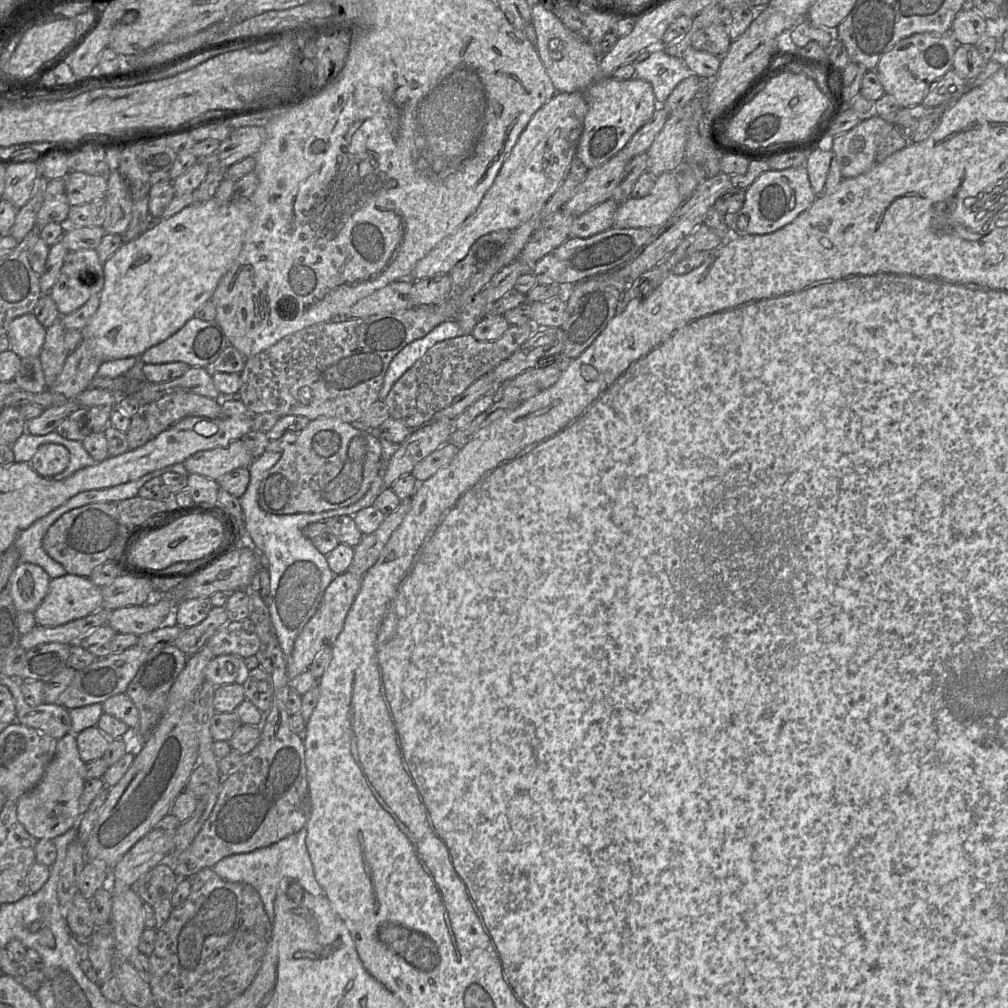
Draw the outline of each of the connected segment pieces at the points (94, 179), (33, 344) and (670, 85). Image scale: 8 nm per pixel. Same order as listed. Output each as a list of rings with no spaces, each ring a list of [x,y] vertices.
[[[70,171],[64,177],[65,192],[71,206],[103,199],[107,190],[105,175]]]
[[[27,313],[10,323],[6,335],[9,349],[22,359],[39,355],[45,341],[46,328],[33,313]]]
[[[661,47],[653,49],[646,60],[634,62],[634,69],[635,78],[645,80],[652,85],[658,105],[663,105],[675,87],[692,74],[682,59],[667,54]]]

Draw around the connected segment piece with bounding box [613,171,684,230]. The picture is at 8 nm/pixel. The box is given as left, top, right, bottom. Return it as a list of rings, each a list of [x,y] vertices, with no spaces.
[[[676,171],[655,177],[650,193],[643,198],[629,197],[619,204],[614,219],[615,228],[655,230],[664,226],[683,204],[678,189]]]

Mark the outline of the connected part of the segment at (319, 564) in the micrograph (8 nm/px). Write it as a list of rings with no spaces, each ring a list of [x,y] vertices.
[[[265,451],[257,459],[254,459],[247,468],[250,473],[249,484],[247,486],[245,493],[238,499],[241,504],[244,516],[244,528],[248,534],[249,543],[243,545],[251,545],[252,547],[254,547],[262,556],[263,562],[265,562],[265,565],[268,569],[270,576],[270,593],[266,599],[266,605],[269,610],[271,624],[277,636],[281,650],[285,658],[288,659],[292,654],[296,638],[302,631],[304,625],[318,610],[326,589],[336,576],[329,567],[326,555],[322,554],[314,546],[312,541],[304,535],[303,529],[309,524],[315,522],[325,522],[326,520],[333,517],[354,516],[358,511],[373,505],[376,500],[376,496],[380,494],[380,491],[382,489],[383,478],[377,478],[371,490],[368,492],[366,496],[364,496],[355,504],[352,504],[347,507],[318,513],[297,513],[286,515],[271,514],[269,512],[264,511],[259,506],[258,489],[264,477],[264,474],[278,462],[280,457],[281,453],[279,452]]]

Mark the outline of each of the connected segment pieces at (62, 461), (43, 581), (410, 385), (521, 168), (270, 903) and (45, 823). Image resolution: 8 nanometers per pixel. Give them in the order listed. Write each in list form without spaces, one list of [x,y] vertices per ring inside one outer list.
[[[50,443],[38,448],[30,464],[40,476],[50,478],[62,473],[69,462],[69,451],[62,445]]]
[[[19,563],[12,575],[11,596],[17,611],[34,613],[48,594],[51,578],[40,566]]]
[[[533,323],[512,325],[494,341],[479,341],[469,334],[434,344],[392,386],[385,398],[390,416],[411,430],[420,428],[481,376],[510,357],[532,336],[535,329],[539,328]]]
[[[582,92],[556,93],[544,104],[519,136],[476,210],[416,263],[412,272],[413,282],[448,274],[481,236],[502,229],[511,231],[539,216],[563,182],[576,156],[587,111],[588,105]]]
[[[306,827],[299,832],[284,838],[270,846],[252,852],[233,854],[223,858],[213,866],[215,873],[222,879],[246,883],[254,887],[260,895],[271,924],[274,921],[274,902],[280,886],[284,889],[298,889],[296,897],[300,898],[304,891],[312,895],[323,895],[324,890],[315,878],[313,865],[306,846]]]
[[[66,734],[58,740],[54,758],[41,780],[17,801],[17,818],[25,830],[37,840],[53,840],[73,828],[79,815],[79,798],[83,792],[86,763],[80,758],[76,735]]]

